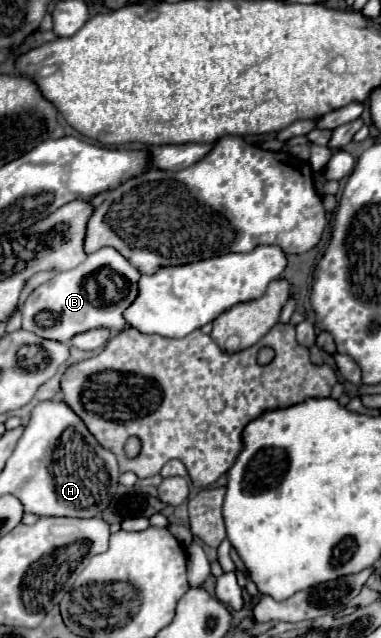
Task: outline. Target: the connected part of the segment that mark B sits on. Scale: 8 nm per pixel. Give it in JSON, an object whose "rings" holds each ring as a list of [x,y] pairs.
{"rings":[[[115,248],[93,252],[77,268],[57,274],[31,292],[31,296],[21,306],[23,328],[39,334],[41,338],[51,338],[57,342],[69,342],[73,336],[93,328],[121,332],[127,328],[123,312],[137,298],[139,278],[141,272],[135,270]]]}

